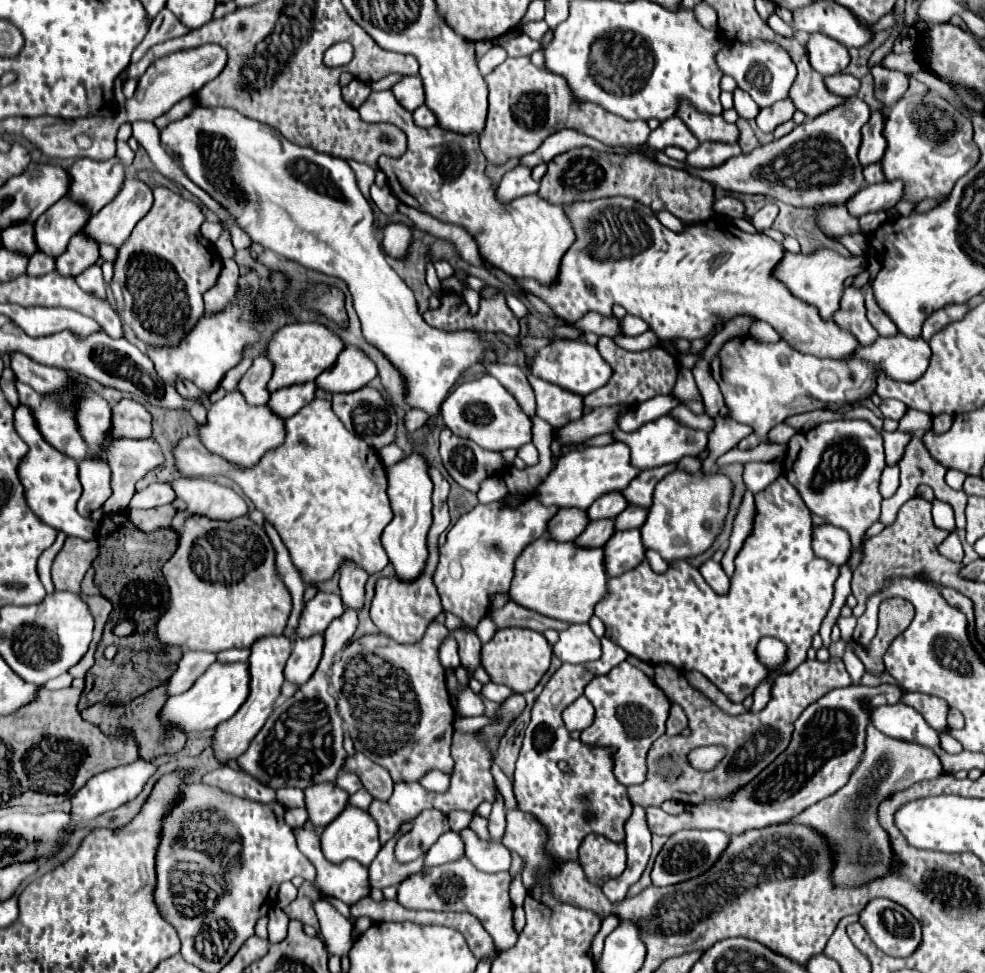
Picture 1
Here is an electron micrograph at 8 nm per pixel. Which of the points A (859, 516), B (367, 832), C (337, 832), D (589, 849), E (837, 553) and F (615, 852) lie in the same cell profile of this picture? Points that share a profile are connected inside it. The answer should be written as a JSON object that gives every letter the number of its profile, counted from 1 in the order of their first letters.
{"A":1,"B":2,"C":2,"D":3,"E":4,"F":3}

